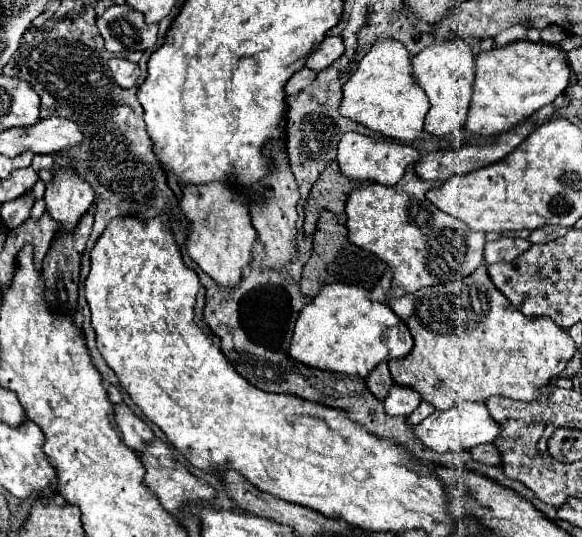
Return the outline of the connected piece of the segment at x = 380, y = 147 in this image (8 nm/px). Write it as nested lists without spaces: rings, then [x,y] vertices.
[[[348,132],[340,138],[336,160],[340,164],[340,172],[350,180],[372,180],[372,182],[378,182],[384,186],[392,186],[398,182],[400,176],[404,176],[404,172],[410,164],[420,160],[420,152],[408,144],[374,140],[370,136],[362,136],[358,132]]]

